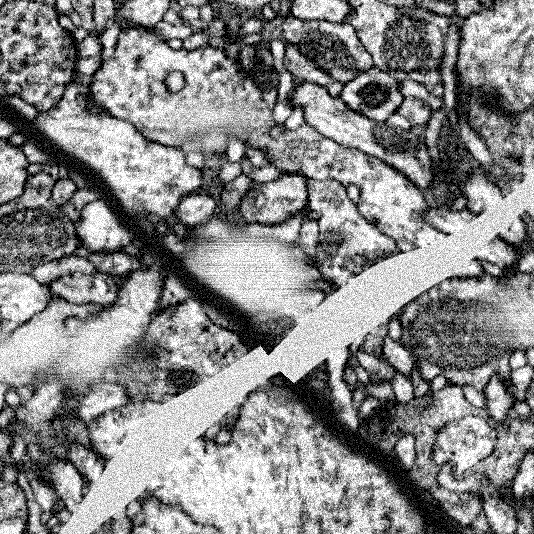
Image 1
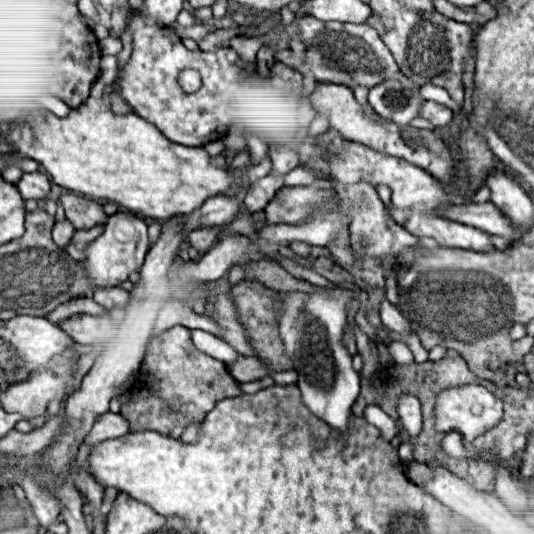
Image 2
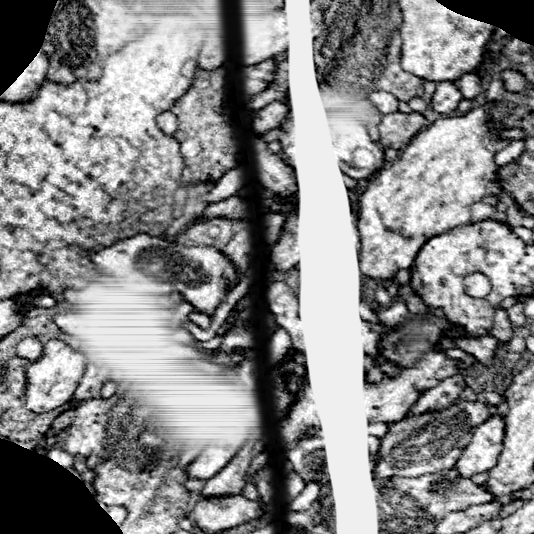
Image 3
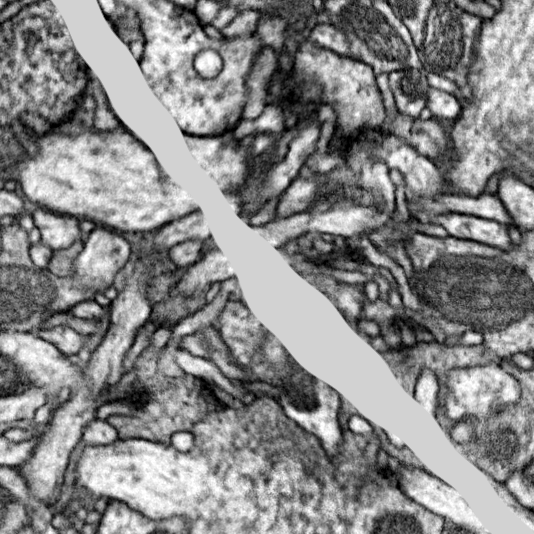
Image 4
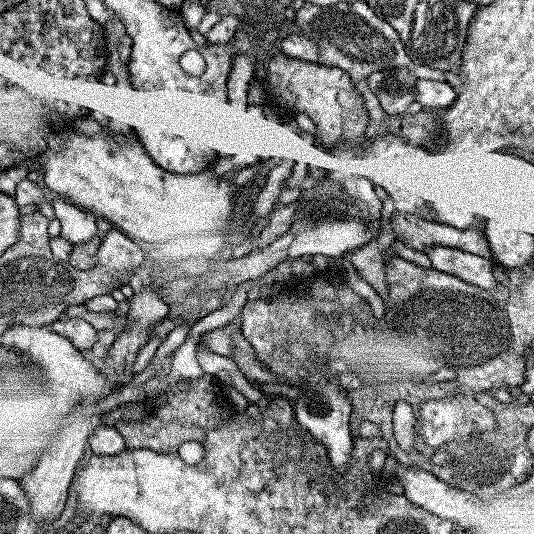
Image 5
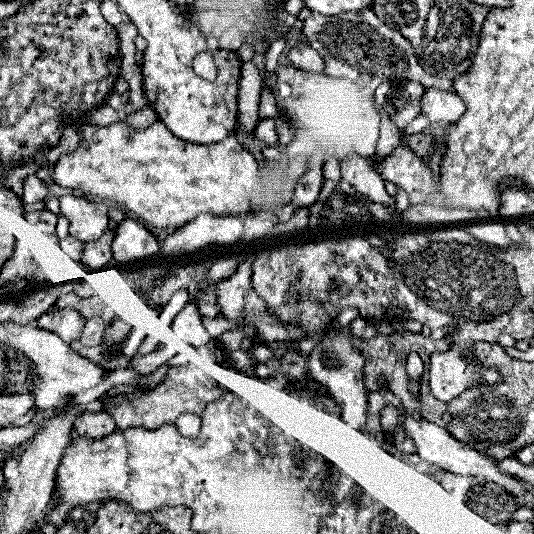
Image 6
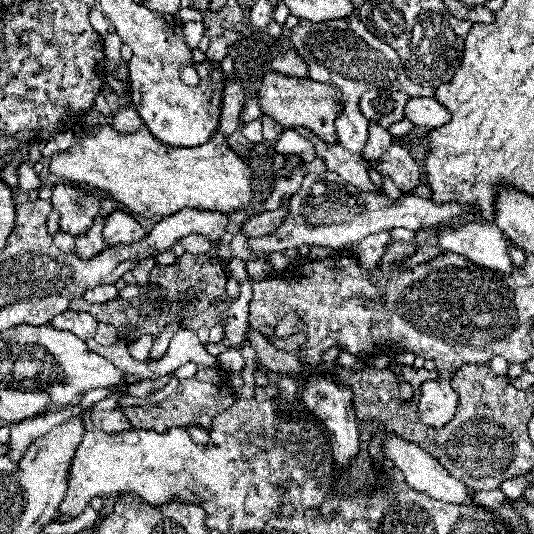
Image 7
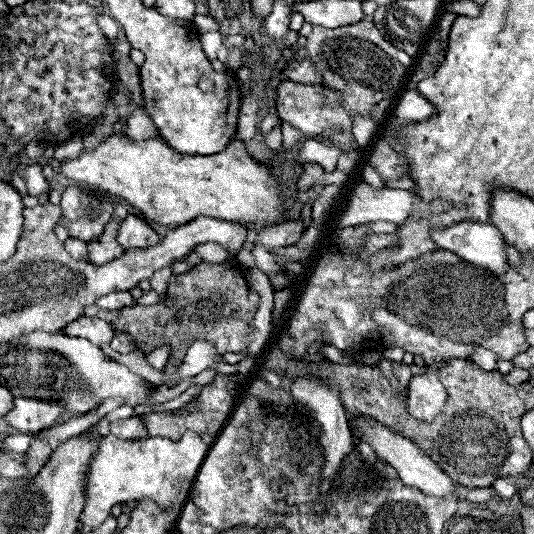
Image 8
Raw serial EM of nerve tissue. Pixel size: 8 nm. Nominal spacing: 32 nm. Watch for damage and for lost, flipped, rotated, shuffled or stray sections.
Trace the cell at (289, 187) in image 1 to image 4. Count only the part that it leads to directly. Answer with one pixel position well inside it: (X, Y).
(299, 197)

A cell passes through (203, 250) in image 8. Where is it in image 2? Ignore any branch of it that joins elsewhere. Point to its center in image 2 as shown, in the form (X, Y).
(202, 239)

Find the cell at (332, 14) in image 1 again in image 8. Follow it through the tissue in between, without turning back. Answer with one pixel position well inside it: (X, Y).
(329, 13)

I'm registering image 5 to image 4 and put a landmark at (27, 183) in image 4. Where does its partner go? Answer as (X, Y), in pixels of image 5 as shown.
(49, 175)

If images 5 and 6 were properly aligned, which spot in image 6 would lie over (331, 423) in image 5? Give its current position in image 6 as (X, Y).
(345, 375)

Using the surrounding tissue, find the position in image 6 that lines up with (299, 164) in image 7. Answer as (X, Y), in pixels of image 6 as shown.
(314, 170)

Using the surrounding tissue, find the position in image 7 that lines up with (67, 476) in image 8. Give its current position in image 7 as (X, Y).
(45, 466)

